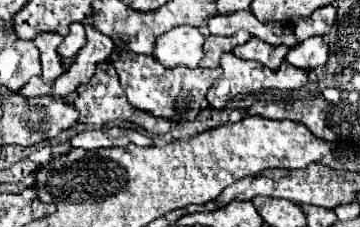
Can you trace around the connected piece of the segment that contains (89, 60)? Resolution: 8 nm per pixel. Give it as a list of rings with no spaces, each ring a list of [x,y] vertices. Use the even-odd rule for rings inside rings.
[[[86,25],[86,33],[88,33],[88,43],[76,55],[72,65],[54,83],[44,83],[40,77],[32,77],[20,89],[20,95],[22,97],[40,97],[40,95],[64,97],[64,95],[76,91],[80,83],[86,83],[92,77],[96,65],[100,61],[108,61],[108,57],[112,55],[112,49],[114,49],[112,39],[98,33],[92,25]]]

